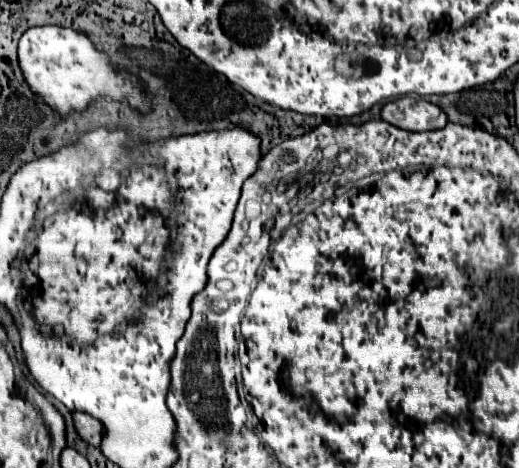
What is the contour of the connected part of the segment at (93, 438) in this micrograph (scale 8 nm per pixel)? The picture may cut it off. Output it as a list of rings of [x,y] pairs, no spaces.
[[[74,411],[72,419],[74,419],[74,427],[76,427],[78,435],[84,441],[88,441],[88,443],[98,447],[100,439],[102,439],[102,425],[100,425],[100,421],[96,421],[94,417],[90,417],[86,413],[80,413],[80,411]]]

